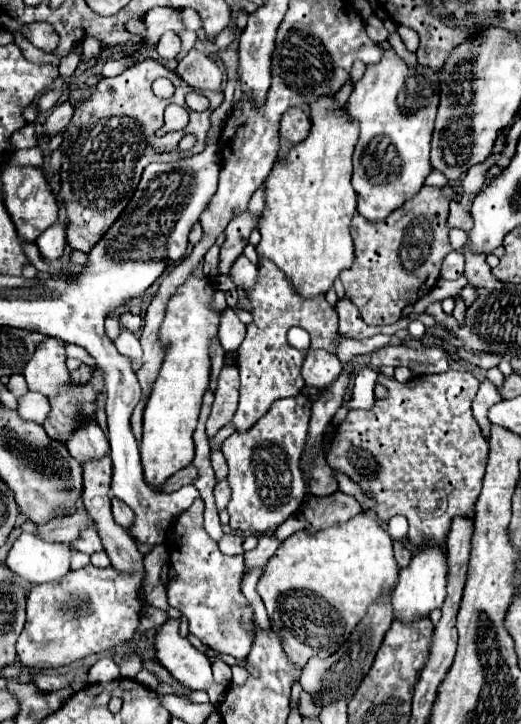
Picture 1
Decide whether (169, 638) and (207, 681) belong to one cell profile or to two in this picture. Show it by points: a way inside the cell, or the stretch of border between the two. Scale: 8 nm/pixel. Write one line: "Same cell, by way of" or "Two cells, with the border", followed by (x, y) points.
Same cell, by way of (196, 665)

